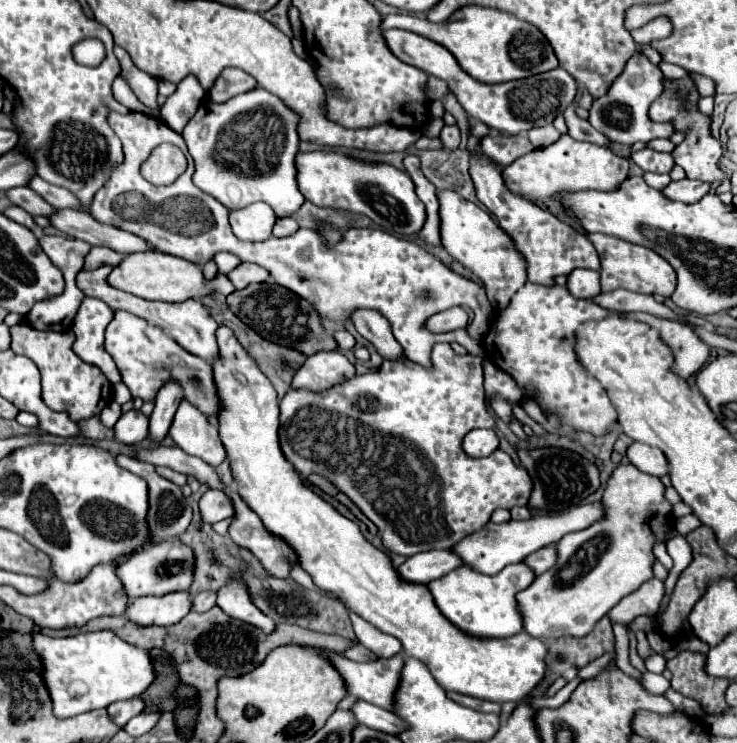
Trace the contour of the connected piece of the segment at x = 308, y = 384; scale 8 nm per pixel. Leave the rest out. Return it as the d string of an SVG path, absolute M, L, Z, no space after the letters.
M320 351L306 359L292 379L292 389L326 391L356 375L354 365L340 351Z

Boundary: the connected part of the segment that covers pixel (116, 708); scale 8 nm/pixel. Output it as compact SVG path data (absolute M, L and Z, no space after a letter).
M134 697L130 701L116 701L116 703L108 705L108 715L110 715L110 719L118 727L124 727L132 717L136 717L138 713L142 713L142 709L144 709L142 699Z

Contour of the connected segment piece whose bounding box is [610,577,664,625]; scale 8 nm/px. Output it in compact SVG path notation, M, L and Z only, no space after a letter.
M656 577L642 583L634 593L626 595L612 611L610 619L618 623L630 623L638 615L652 615L658 611L664 597L664 583Z

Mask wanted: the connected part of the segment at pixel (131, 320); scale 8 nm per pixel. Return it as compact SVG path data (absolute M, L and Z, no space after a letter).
M116 311L112 323L106 329L106 351L118 365L122 383L130 389L134 399L154 401L156 393L162 389L162 385L166 385L166 381L176 381L182 387L182 399L190 401L190 405L206 413L206 417L210 417L212 423L218 423L222 403L218 397L218 389L214 385L212 365L200 359L198 355L192 355L186 349L182 349L172 337L164 335L162 329L142 321L132 313Z

